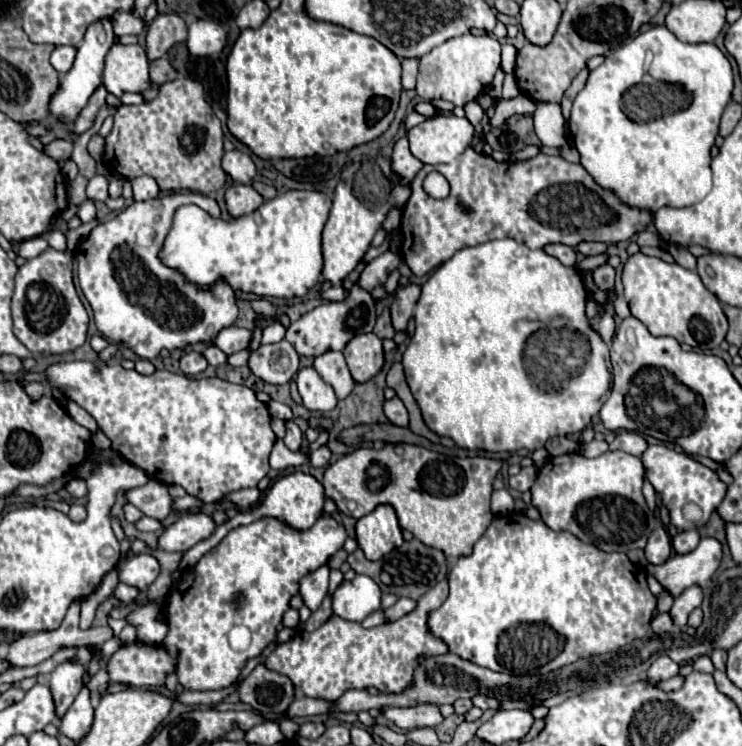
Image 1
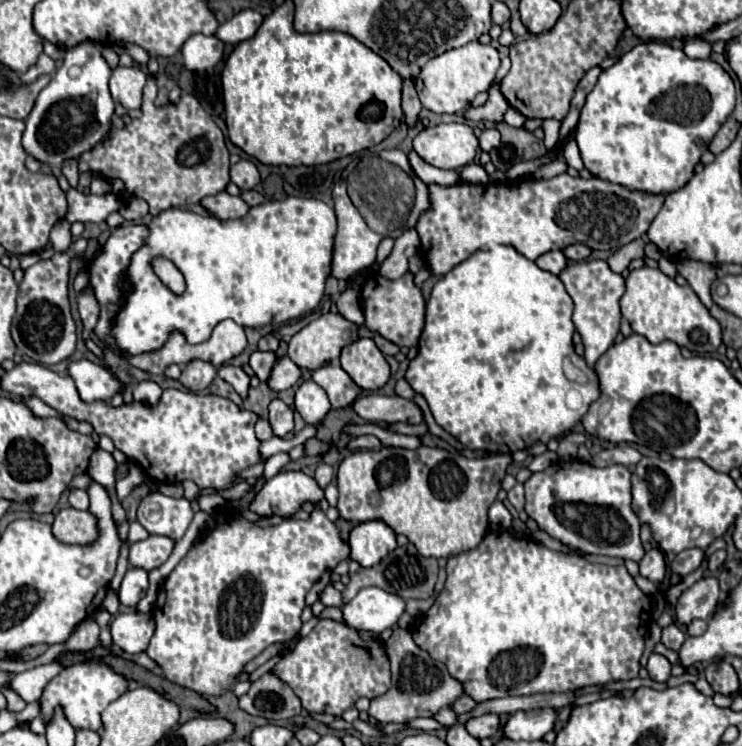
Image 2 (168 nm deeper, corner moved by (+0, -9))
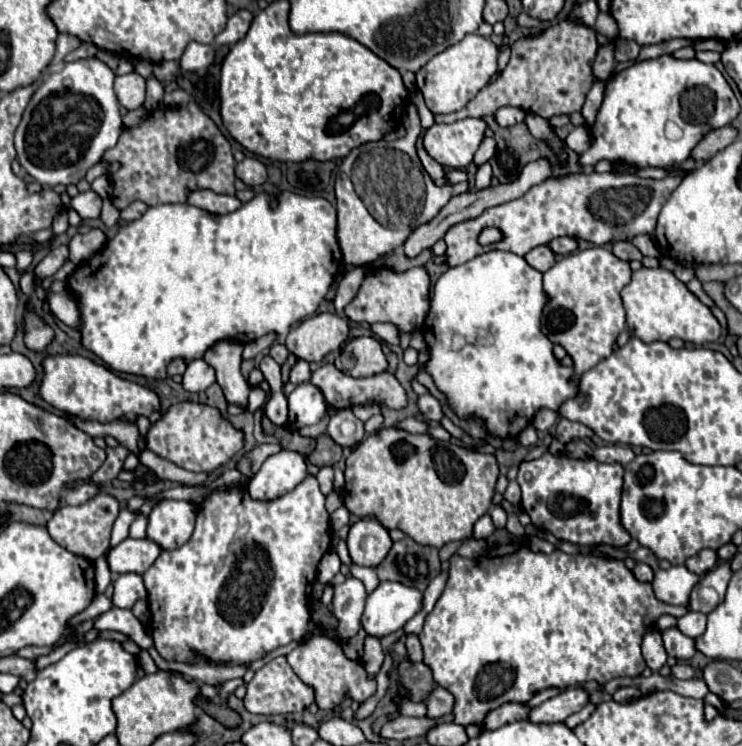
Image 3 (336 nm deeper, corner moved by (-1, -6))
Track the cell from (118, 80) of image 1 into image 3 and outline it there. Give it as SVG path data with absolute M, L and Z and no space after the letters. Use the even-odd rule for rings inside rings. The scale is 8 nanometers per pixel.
M127 73L127 75L117 75L115 77L115 93L119 103L133 111L139 109L145 101L145 79L137 73Z

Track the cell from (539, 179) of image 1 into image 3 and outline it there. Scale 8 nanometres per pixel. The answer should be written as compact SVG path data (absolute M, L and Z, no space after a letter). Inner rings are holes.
M569 173L561 177L551 177L535 187L531 187L523 197L509 203L489 207L477 219L461 221L445 233L447 243L447 265L463 265L469 259L503 249L515 255L527 255L539 245L547 245L557 237L575 237L585 239L593 245L605 245L615 241L629 241L635 235L653 235L657 215L663 203L669 199L671 191L681 183L681 177L665 179L639 179L635 175L615 175L615 173ZM485 227L497 227L503 233L503 239L491 245L479 245L477 237Z

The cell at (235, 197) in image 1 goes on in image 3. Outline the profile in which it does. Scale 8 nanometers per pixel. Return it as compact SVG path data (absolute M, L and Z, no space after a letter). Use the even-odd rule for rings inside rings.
M193 191L189 195L189 203L215 215L233 213L237 211L237 207L241 207L241 201L235 195L219 195L213 191Z

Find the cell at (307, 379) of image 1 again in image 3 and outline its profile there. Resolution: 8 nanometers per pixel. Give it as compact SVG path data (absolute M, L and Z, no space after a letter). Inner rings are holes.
M301 383L289 395L289 425L301 429L305 425L319 423L327 413L325 397L313 383Z

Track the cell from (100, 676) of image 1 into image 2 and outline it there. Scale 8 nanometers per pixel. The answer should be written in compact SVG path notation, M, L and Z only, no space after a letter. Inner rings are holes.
M86 660L86 662L76 662L66 666L56 678L52 678L42 696L38 698L40 702L40 716L44 722L48 722L54 716L54 710L60 706L64 710L66 720L74 726L74 730L102 730L102 718L100 714L104 708L122 696L128 690L128 682L122 674L114 672L112 666L104 664L102 660Z

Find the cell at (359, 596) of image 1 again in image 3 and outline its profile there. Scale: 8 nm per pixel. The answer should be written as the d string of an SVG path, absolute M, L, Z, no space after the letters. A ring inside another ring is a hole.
M391 581L379 583L377 589L367 595L361 619L363 629L375 637L395 633L421 609L421 597L421 591L413 587Z

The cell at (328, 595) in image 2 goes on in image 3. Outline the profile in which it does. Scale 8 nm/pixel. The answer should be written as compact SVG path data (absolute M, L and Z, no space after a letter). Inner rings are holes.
M347 577L345 583L335 587L331 609L333 615L339 619L337 633L341 635L341 639L351 639L357 635L365 607L365 597L367 597L365 587L355 577Z

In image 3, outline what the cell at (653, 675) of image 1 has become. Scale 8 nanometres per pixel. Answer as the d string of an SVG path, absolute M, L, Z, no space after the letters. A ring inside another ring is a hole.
M651 629L643 637L643 657L647 667L657 673L665 663L667 663L667 653L661 641L661 633L657 629Z

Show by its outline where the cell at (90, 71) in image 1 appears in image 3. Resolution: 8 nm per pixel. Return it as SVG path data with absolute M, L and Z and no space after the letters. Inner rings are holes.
M97 57L65 63L59 73L45 75L15 131L17 159L37 183L77 183L117 143L123 123L113 79L115 73Z

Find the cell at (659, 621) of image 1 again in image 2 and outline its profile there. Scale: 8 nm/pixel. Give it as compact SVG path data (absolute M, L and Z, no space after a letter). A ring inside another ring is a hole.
M670 624L666 628L662 628L662 644L670 650L680 650L680 646L684 644L686 640L686 634L676 626L676 624Z

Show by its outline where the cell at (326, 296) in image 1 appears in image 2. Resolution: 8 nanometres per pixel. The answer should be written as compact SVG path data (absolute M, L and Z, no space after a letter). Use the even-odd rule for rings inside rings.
M354 288L344 290L340 294L336 306L338 306L338 312L346 320L354 322L356 326L362 326L364 324L364 312L362 312L362 306L360 306L360 294L358 294L358 290L354 290Z

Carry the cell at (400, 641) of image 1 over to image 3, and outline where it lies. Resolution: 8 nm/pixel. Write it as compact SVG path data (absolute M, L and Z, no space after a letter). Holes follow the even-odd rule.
M319 627L313 631L313 637L307 643L299 645L297 649L293 649L287 655L287 661L289 661L291 669L297 673L297 677L305 685L313 687L313 691L315 691L315 703L317 703L319 709L325 709L325 711L333 711L335 707L339 707L345 701L347 695L353 701L363 703L377 689L375 677L371 677L365 671L365 667L361 667L361 661L345 657L341 643L337 639L327 637Z

